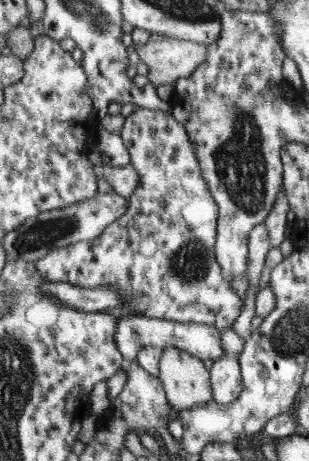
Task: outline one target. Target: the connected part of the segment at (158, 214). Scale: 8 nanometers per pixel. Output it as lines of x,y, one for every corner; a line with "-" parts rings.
138,109
126,117
121,138
128,148
130,164
140,174
136,194
129,199
129,210
100,236
90,241
76,242
60,250
53,250
34,263
45,280
77,284
78,287
114,287
122,295
124,309
138,313
137,317
155,318
179,323
202,323
218,332
232,328
243,310
241,296
222,275
217,263
217,219
220,208
206,184
196,149
185,126
173,114
162,109

